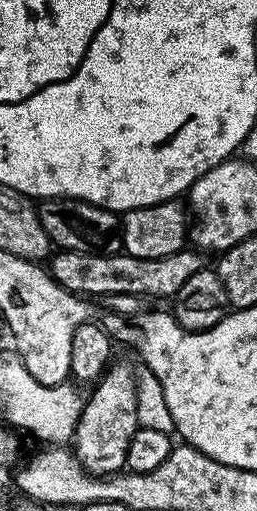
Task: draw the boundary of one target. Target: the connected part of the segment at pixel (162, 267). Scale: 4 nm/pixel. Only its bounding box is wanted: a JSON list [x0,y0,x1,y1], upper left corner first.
[50,248,205,300]

